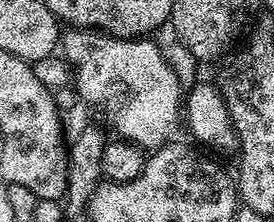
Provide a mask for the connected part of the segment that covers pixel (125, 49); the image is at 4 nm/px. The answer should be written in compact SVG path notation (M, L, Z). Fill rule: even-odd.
M70 27L61 34L60 53L73 69L73 88L78 88L79 95L88 104L106 112L111 127L118 132L115 134L121 140L133 141L134 144L141 145L143 150L153 151L175 136L174 128L178 125L178 119L180 123L180 110L184 105L184 89L161 54L157 40L112 37L109 33L93 29Z

